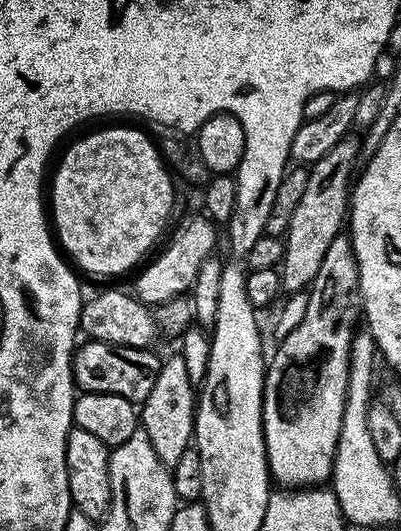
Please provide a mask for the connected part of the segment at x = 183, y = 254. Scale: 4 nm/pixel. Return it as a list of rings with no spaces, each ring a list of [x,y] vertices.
[[[206,217],[187,219],[171,235],[167,248],[144,269],[133,288],[134,294],[148,305],[158,305],[190,292],[195,278],[206,259],[212,258],[215,247],[216,224]]]

